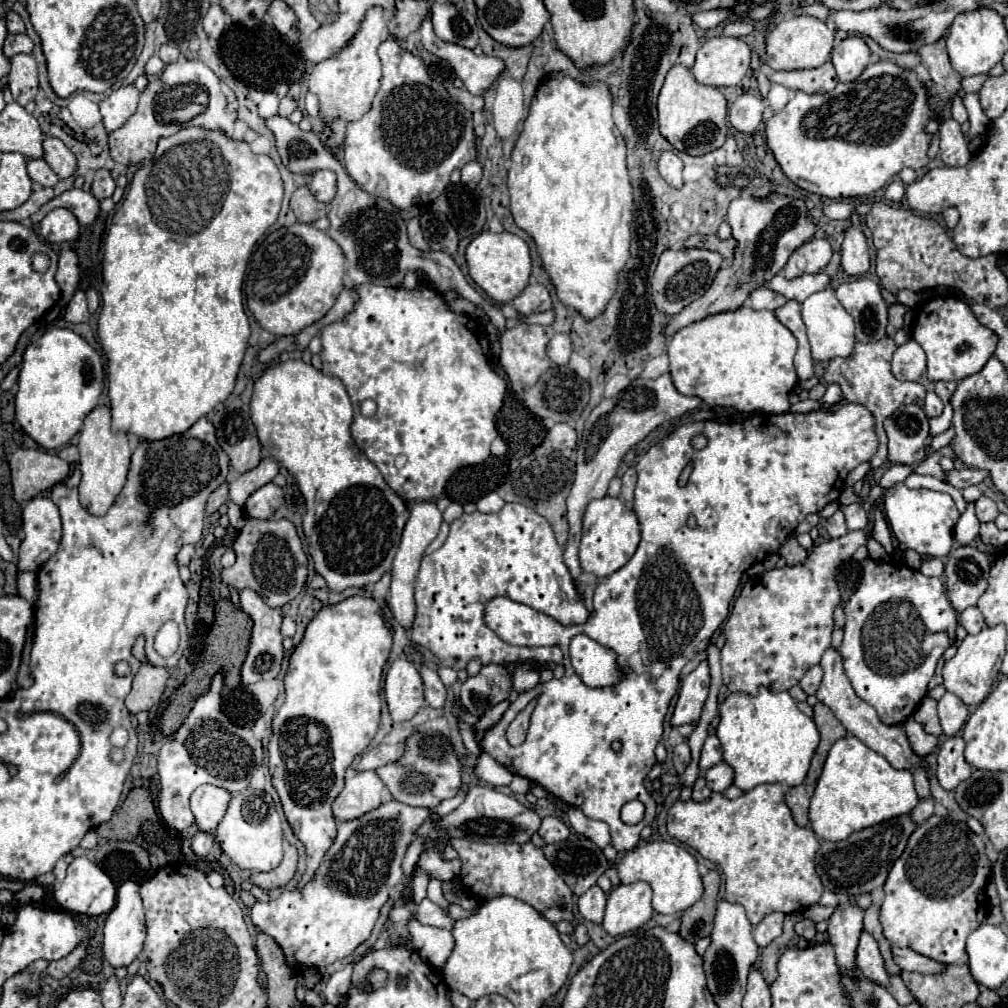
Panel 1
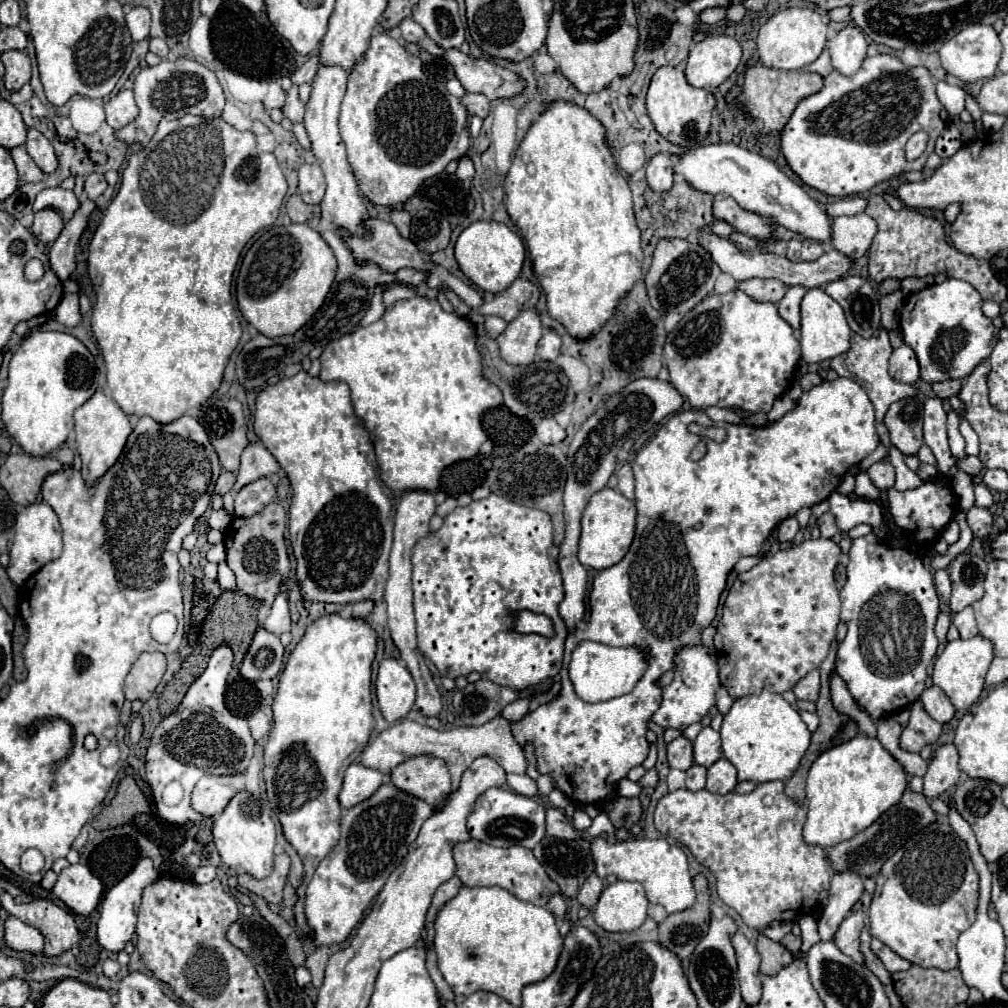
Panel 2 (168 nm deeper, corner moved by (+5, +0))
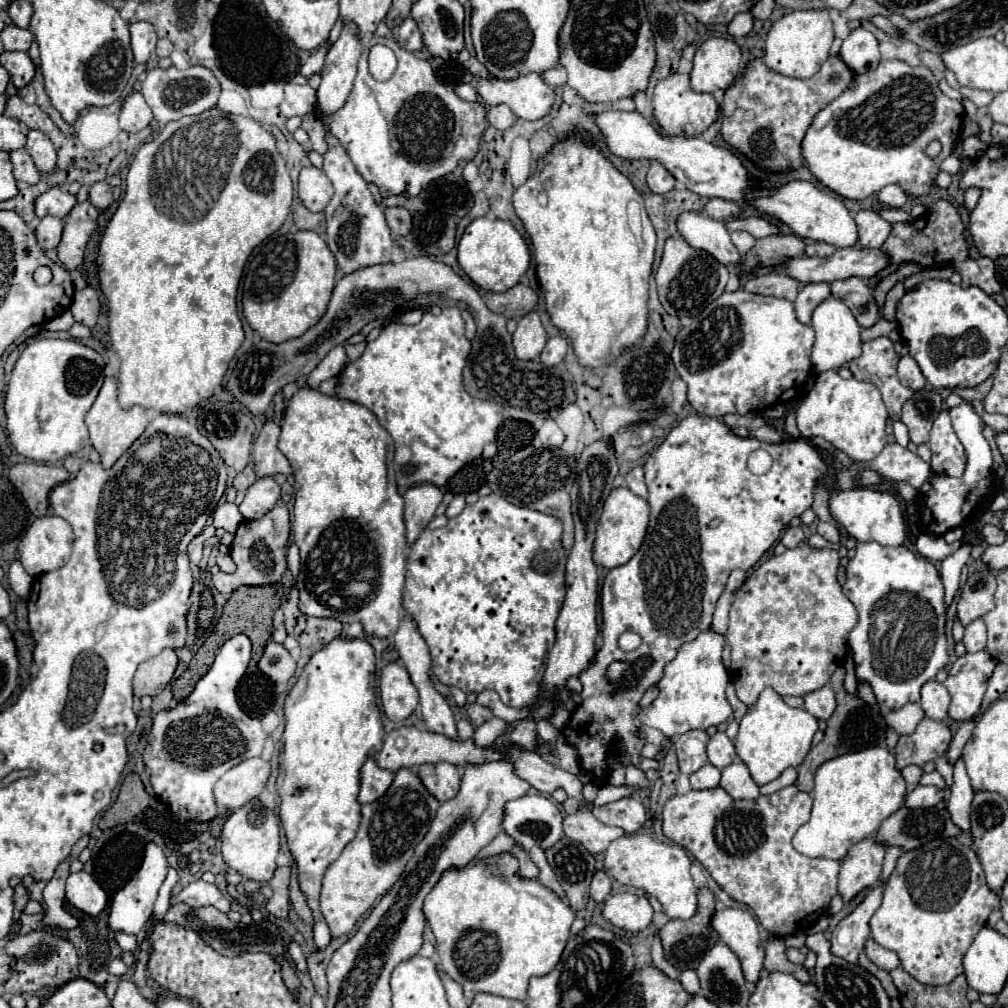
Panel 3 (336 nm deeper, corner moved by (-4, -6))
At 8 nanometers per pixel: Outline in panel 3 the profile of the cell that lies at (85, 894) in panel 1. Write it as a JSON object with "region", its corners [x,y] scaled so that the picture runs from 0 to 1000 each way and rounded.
{"region":[[[76,865],[66,871],[66,893],[76,903],[88,909],[96,909],[106,897],[106,887],[90,867]]]}

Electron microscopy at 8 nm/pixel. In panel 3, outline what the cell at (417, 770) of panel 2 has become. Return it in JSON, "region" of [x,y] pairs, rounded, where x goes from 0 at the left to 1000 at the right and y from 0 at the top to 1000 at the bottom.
{"region":[[[436,756],[436,758],[420,758],[414,762],[414,770],[418,772],[420,780],[432,790],[436,796],[447,794],[457,780],[457,770],[449,758]]]}

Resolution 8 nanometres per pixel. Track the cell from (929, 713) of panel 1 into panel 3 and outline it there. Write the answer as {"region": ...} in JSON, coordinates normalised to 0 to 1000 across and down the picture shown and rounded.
{"region":[[[916,712],[906,728],[894,730],[888,742],[890,762],[910,758],[916,760],[922,754],[936,750],[943,736],[943,724],[926,712]]]}

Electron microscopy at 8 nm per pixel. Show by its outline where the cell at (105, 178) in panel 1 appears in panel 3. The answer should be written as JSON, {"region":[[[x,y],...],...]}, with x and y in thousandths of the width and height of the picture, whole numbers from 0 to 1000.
{"region":[[[96,181],[90,185],[88,188],[88,200],[98,206],[98,208],[104,208],[110,200],[112,200],[112,188],[106,181]]]}

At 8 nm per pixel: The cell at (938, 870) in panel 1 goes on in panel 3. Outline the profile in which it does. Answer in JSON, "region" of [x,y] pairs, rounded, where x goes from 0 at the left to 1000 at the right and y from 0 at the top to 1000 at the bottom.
{"region":[[[930,831],[892,849],[888,863],[878,877],[876,897],[864,911],[864,927],[870,937],[892,946],[896,962],[906,970],[922,978],[934,978],[955,964],[955,946],[959,944],[959,938],[963,938],[967,927],[989,901],[991,887],[979,879],[967,839],[957,839],[951,831]]]}

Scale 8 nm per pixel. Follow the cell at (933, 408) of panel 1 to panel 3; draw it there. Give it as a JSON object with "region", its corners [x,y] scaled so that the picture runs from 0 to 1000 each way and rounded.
{"region":[[[936,407],[924,425],[922,442],[926,448],[924,464],[928,470],[939,470],[939,472],[951,472],[957,466],[957,448],[951,438],[951,435],[945,429],[941,409]]]}

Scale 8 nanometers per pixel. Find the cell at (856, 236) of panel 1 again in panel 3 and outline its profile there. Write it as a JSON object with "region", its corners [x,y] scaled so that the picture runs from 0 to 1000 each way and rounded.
{"region":[[[868,208],[850,210],[848,220],[854,246],[874,246],[884,230],[884,222],[878,220]]]}

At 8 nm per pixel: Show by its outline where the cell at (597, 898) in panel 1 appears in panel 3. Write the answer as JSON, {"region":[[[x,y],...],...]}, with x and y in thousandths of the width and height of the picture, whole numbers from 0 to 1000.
{"region":[[[598,863],[592,865],[590,871],[588,871],[588,875],[586,875],[586,891],[590,895],[598,895],[606,887],[606,879],[608,879],[606,871]]]}

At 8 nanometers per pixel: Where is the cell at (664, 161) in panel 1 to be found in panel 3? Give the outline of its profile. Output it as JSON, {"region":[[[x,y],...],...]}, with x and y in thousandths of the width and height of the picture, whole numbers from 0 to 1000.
{"region":[[[646,161],[646,167],[642,171],[642,185],[648,192],[662,192],[670,187],[670,177],[658,163]]]}

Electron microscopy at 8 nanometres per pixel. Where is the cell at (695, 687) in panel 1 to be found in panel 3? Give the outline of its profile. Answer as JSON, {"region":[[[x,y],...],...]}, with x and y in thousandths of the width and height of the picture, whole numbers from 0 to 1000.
{"region":[[[705,625],[693,629],[693,633],[680,637],[672,651],[660,661],[660,669],[654,675],[654,690],[646,700],[638,702],[632,714],[638,720],[646,720],[656,724],[662,732],[680,728],[684,724],[701,724],[703,720],[713,720],[725,710],[725,700],[721,696],[720,683],[724,671],[717,661],[715,645],[719,633]]]}

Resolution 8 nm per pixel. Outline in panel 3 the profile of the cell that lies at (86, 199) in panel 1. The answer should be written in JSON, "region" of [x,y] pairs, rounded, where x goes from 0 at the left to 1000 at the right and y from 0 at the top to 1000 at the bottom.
{"region":[[[51,187],[51,188],[43,190],[35,198],[35,212],[39,216],[43,216],[47,212],[57,214],[57,216],[66,216],[74,202],[76,202],[76,196],[74,194],[70,194],[68,190],[61,188],[61,187]]]}

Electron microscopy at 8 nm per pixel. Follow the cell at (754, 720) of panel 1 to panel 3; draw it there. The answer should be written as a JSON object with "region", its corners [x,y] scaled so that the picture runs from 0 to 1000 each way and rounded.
{"region":[[[761,683],[753,694],[741,704],[733,716],[733,726],[729,732],[729,746],[741,758],[745,772],[757,780],[775,770],[781,762],[791,762],[805,744],[807,728],[811,726],[811,712],[801,708],[797,702],[785,702],[777,692]]]}

